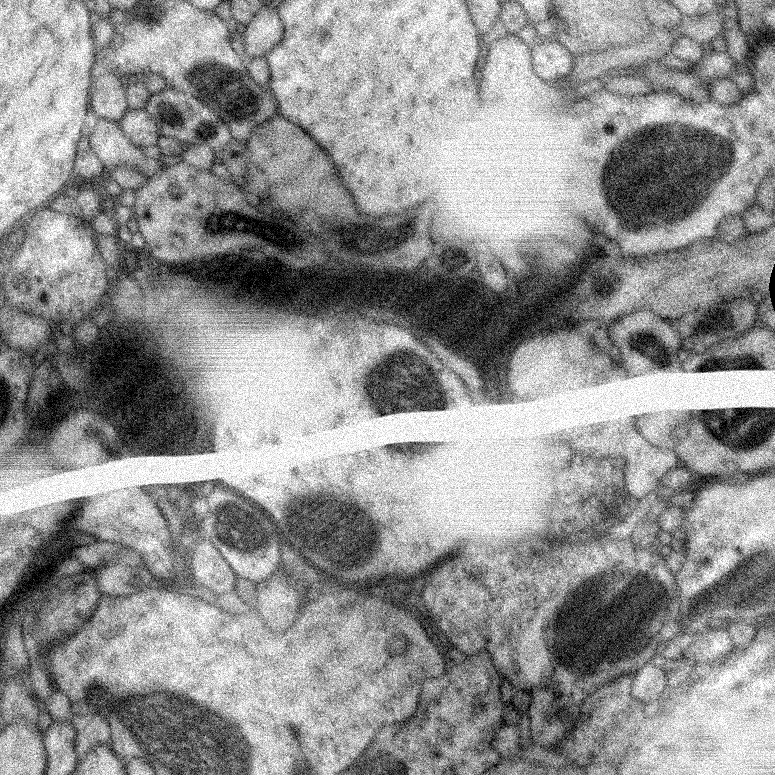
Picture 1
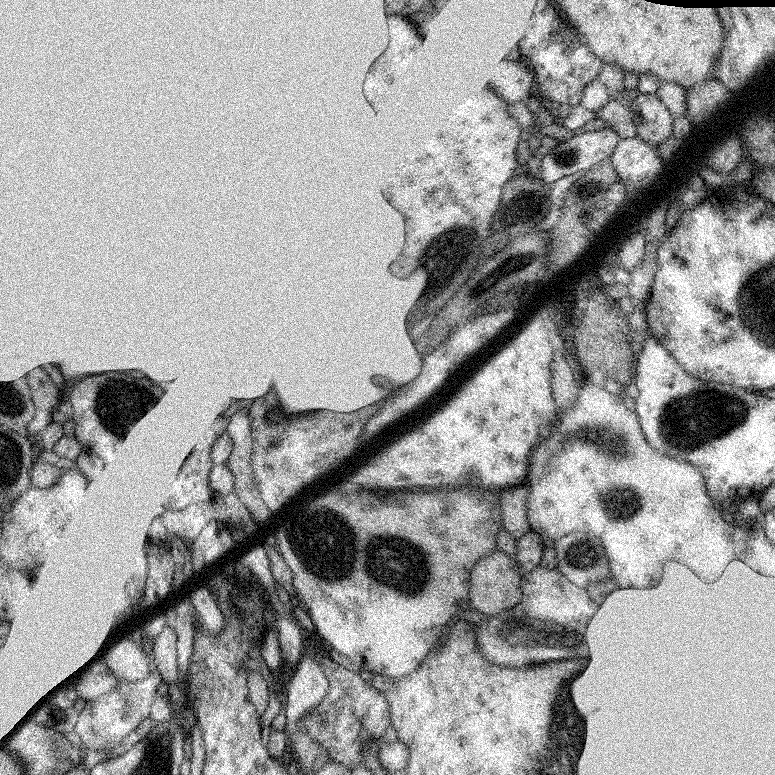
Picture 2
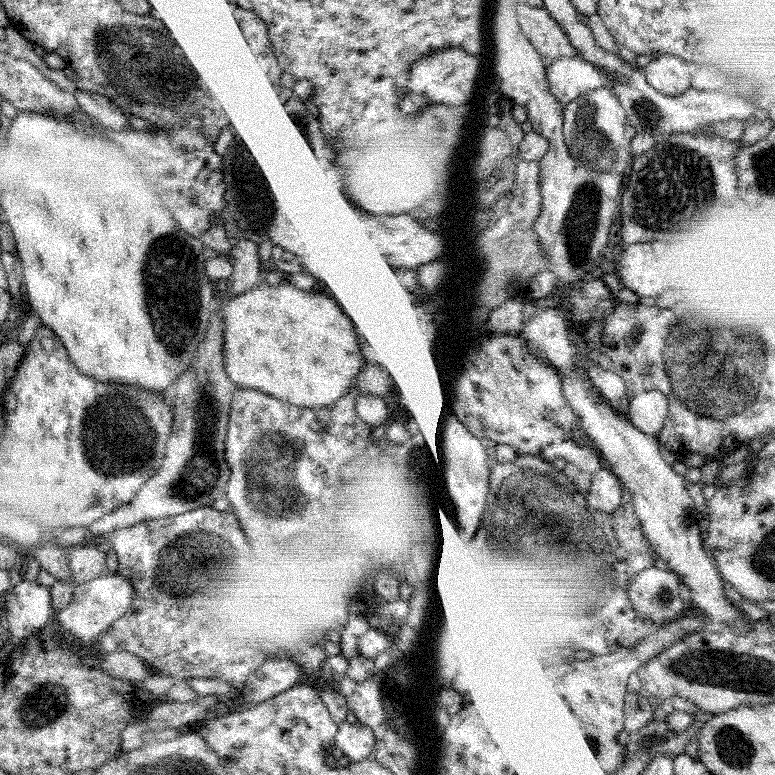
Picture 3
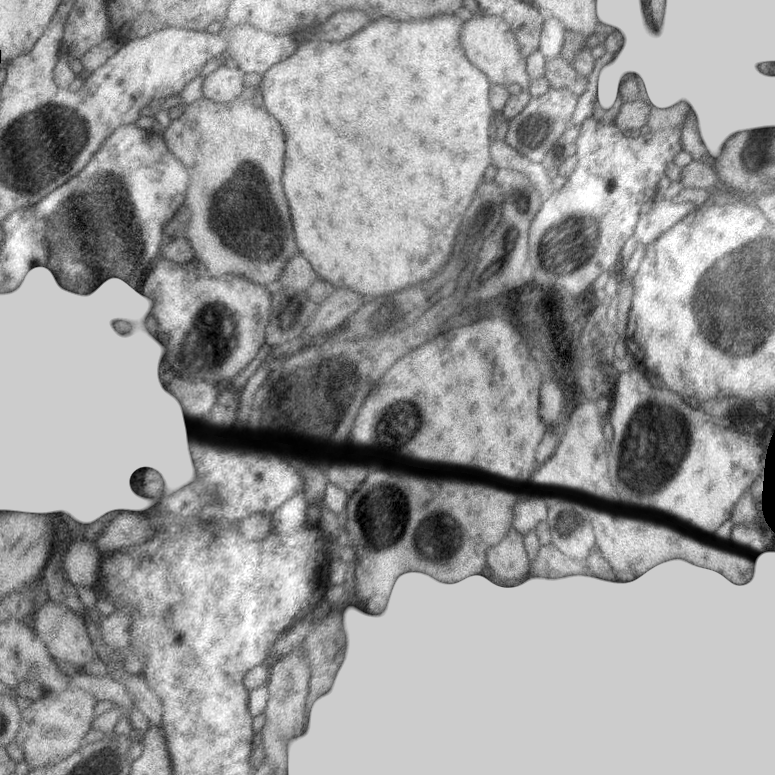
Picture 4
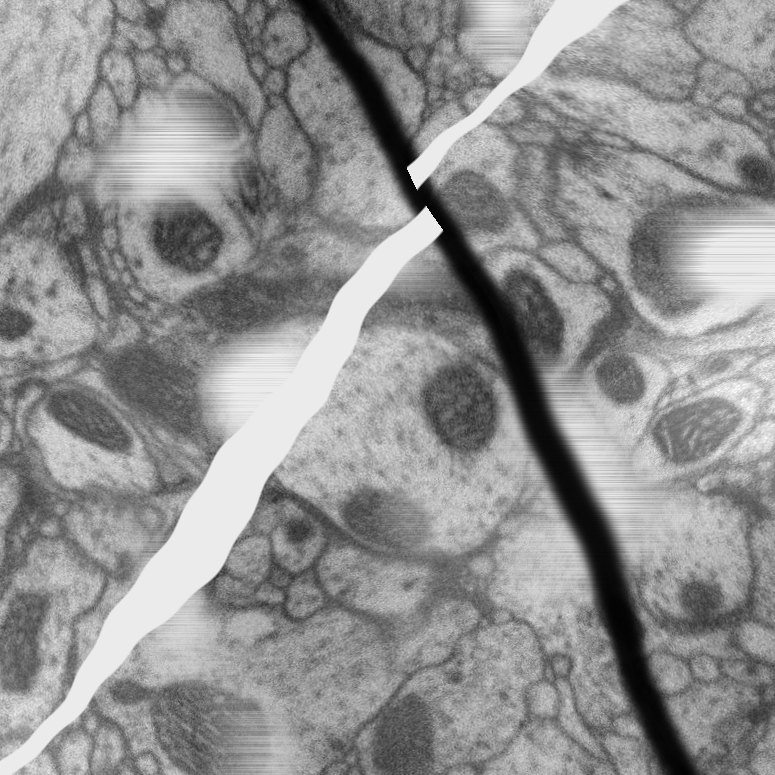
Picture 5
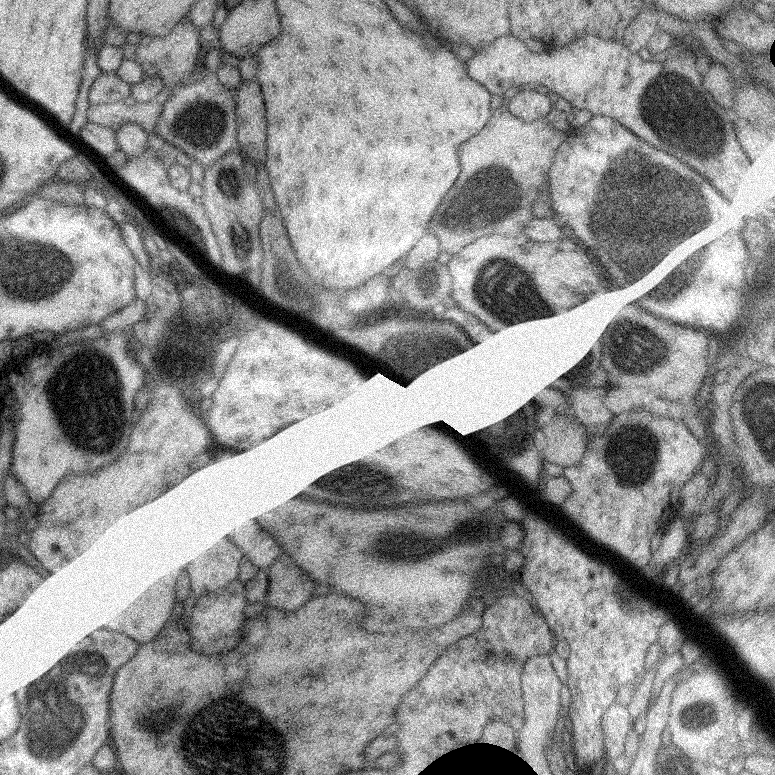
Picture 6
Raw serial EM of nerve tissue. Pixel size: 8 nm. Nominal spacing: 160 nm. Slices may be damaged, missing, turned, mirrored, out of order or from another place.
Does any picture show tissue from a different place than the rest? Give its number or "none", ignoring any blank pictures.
3

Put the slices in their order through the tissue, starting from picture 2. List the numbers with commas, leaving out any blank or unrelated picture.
2, 4, 6, 5, 1

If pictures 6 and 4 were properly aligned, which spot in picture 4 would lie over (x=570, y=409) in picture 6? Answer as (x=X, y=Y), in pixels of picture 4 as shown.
(x=222, y=413)

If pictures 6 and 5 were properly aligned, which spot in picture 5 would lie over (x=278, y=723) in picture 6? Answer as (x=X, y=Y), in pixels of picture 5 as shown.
(x=265, y=718)

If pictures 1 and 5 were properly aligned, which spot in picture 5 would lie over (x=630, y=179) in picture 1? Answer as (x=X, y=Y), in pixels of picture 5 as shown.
(x=661, y=240)

